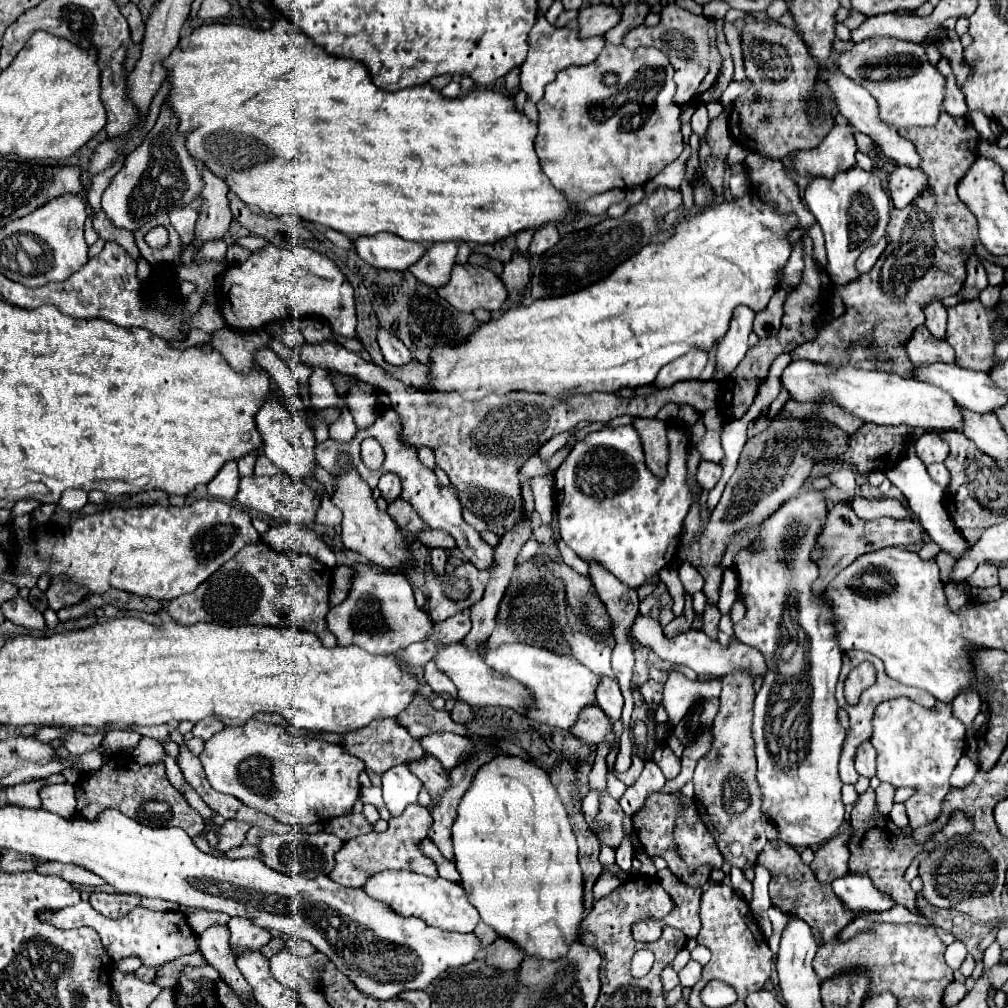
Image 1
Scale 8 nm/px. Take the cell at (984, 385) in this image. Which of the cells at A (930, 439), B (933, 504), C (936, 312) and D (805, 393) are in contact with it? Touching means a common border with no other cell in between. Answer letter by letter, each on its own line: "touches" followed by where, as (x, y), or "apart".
A: apart
B: apart
C: apart
D: touches (937, 387)

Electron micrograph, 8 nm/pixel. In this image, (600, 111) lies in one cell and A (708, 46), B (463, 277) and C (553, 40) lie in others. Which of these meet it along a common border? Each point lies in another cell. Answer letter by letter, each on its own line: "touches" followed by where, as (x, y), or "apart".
A: touches (669, 62)
B: apart
C: touches (569, 67)

